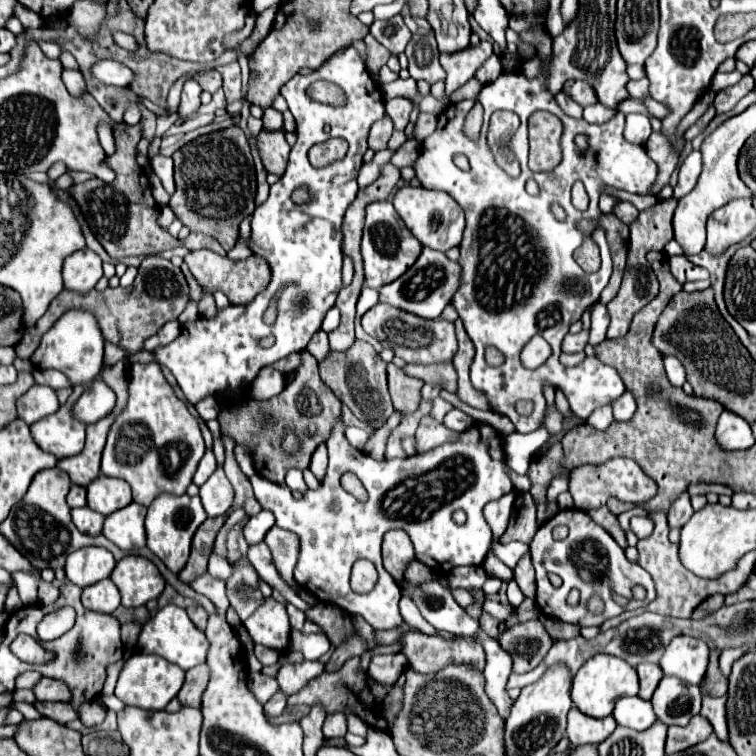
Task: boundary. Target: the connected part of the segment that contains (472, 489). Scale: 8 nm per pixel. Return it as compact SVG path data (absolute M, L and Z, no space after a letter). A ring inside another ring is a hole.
M340 420L336 424L336 428L332 430L330 440L326 442L330 462L328 462L322 486L318 490L306 490L300 496L300 500L296 500L292 496L292 492L286 484L274 484L262 476L252 476L250 482L254 486L256 500L260 502L260 506L264 510L270 510L274 514L276 524L280 528L296 532L300 536L300 558L294 568L294 580L300 586L308 588L320 602L334 604L350 616L362 616L374 630L390 630L390 628L400 626L404 620L398 610L398 602L400 602L398 582L383 566L381 546L384 534L394 528L404 530L414 544L418 562L430 566L434 572L438 572L442 576L450 572L450 566L480 566L484 562L484 558L490 550L490 542L492 542L492 532L484 520L482 510L488 502L498 500L504 494L512 492L512 482L506 474L508 464L506 464L506 456L502 450L500 434L490 424L484 424L484 422L476 422L472 428L462 432L458 442L442 444L426 454L414 454L414 456L406 456L406 458L392 458L392 460L380 460L380 462L366 456L364 452L352 448L344 436L344 430L346 430L346 426ZM344 472L354 472L360 478L360 482L364 484L364 488L368 492L366 502L358 502L352 494L348 494L340 486L340 478ZM456 510L466 512L468 520L464 526L454 524L452 512L456 512ZM360 558L370 560L376 566L378 576L380 576L378 584L368 594L356 594L350 588L350 570L352 570L352 564Z

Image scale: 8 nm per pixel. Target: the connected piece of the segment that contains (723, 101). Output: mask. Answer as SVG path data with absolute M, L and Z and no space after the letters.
M746 74L746 76L742 76L742 80L740 80L738 84L720 90L720 92L716 94L716 98L714 98L716 112L722 114L722 112L732 110L732 108L738 104L738 100L744 98L752 88L754 88L754 78L752 78L750 74Z

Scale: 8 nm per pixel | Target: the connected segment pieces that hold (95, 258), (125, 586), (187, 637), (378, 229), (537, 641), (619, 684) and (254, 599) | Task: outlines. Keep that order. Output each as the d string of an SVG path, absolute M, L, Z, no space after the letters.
M88 248L70 254L64 260L62 278L64 278L64 290L74 290L80 294L90 292L102 278L100 256Z
M140 554L124 556L116 564L110 578L118 586L122 594L122 606L126 608L144 606L148 600L158 598L166 586L154 562L150 562Z
M174 604L158 610L158 614L142 626L142 632L138 636L138 652L162 656L168 662L180 666L182 670L190 670L192 666L206 662L208 646L210 644L206 640L206 634L194 626L194 622L188 618L184 608L178 608Z
M372 202L366 208L366 226L362 238L362 258L364 258L364 272L366 272L366 286L378 290L388 282L400 278L420 256L422 244L410 234L404 226L400 216L396 214L392 202Z
M530 620L508 628L498 642L512 656L512 672L524 674L542 662L554 640L540 620Z
M596 654L588 662L582 664L582 668L576 672L572 682L572 702L574 706L594 718L610 716L614 710L614 704L622 696L636 696L638 694L638 676L636 670L624 662L622 658L608 656L608 654Z
M248 564L232 566L232 576L226 580L226 594L242 622L264 602L258 572Z

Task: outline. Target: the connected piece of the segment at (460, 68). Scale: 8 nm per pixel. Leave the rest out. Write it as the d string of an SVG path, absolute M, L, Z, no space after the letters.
M480 42L478 46L468 46L462 52L440 54L440 64L446 70L446 94L452 94L456 88L466 84L482 62L492 54L490 42Z

